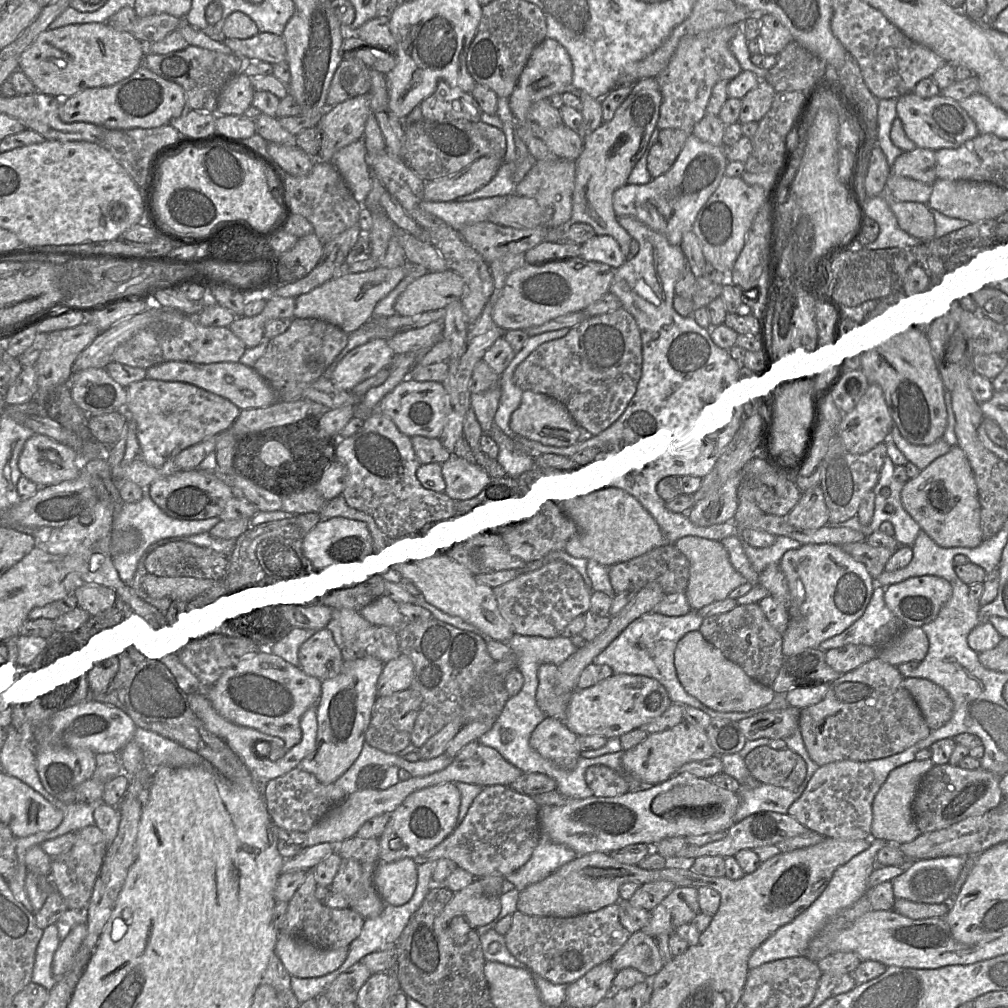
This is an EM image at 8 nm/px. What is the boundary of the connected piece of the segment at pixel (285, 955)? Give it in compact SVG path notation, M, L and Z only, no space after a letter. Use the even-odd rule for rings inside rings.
M280 934L276 951L291 976L323 976L346 959L348 947L322 948L292 934Z

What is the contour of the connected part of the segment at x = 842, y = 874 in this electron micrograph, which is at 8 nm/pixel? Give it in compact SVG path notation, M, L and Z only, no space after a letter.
M871 839L870 846L838 867L821 895L802 913L789 923L778 928L769 938L758 946L748 959L749 970L760 965L783 958L806 956L810 940L839 911L851 906L867 892L867 881L877 867L876 855L886 845L894 844L883 839Z

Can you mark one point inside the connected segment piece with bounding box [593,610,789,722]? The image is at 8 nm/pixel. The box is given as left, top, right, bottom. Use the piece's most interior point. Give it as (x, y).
(646, 647)

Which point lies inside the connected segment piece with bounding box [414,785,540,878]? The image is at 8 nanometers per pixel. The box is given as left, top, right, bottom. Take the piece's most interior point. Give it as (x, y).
(500, 831)

